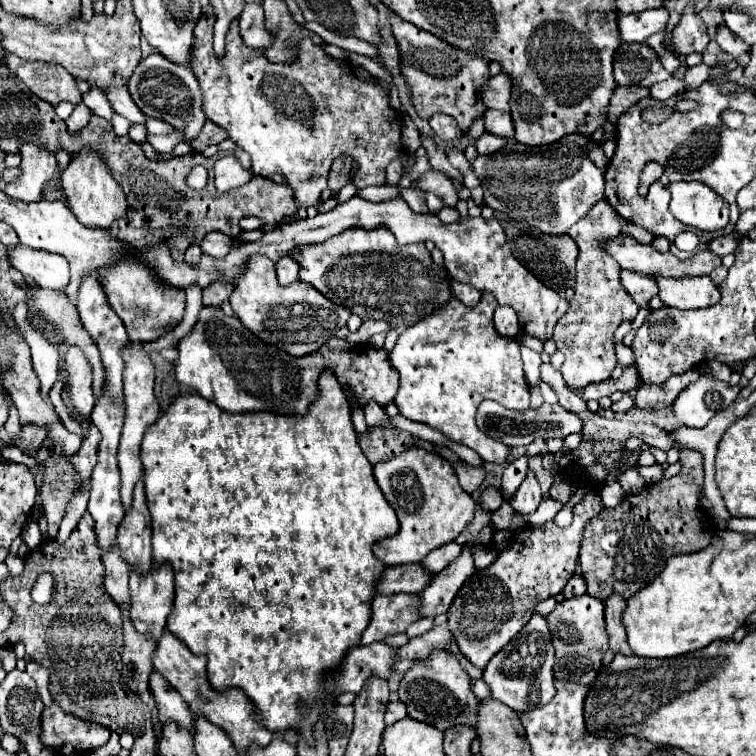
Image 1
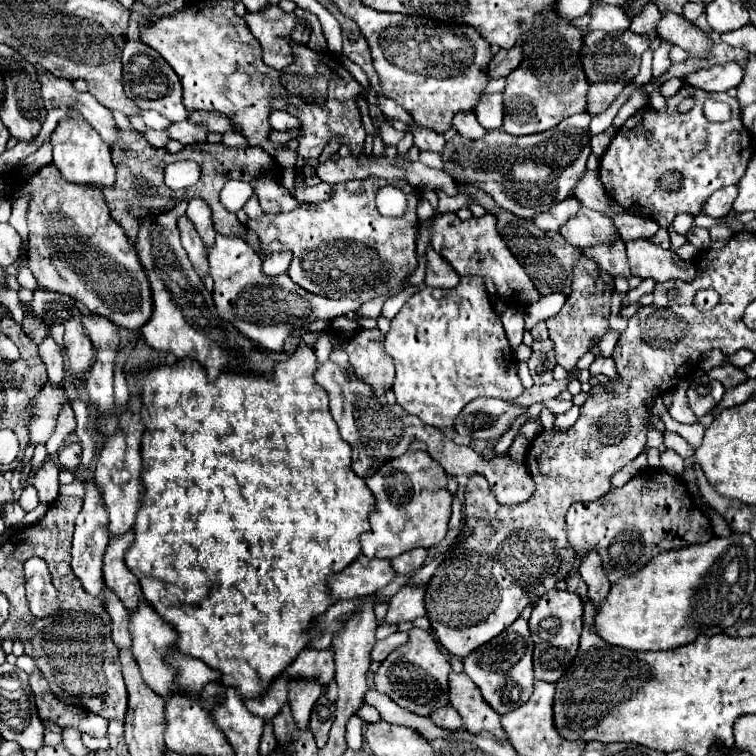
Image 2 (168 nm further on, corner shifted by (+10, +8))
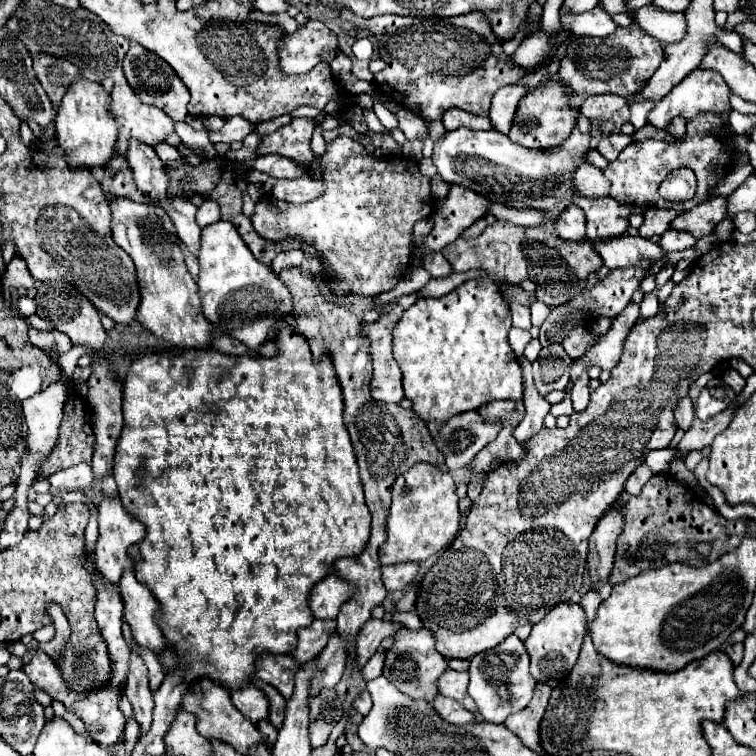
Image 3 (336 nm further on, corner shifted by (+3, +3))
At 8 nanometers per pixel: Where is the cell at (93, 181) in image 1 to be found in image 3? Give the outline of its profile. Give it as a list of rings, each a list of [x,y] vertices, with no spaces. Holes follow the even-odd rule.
[[[78,79],[72,83],[68,93],[64,95],[58,115],[56,115],[56,137],[60,147],[64,149],[64,157],[70,165],[70,169],[78,167],[104,167],[114,155],[116,155],[116,137],[118,137],[118,125],[112,121],[108,113],[110,97],[104,93],[100,83]]]

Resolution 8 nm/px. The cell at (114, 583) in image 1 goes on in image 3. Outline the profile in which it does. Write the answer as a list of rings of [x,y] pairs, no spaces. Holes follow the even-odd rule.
[[[134,643],[130,649],[130,663],[128,663],[128,677],[124,681],[124,693],[132,703],[134,717],[140,723],[142,733],[146,733],[152,723],[154,701],[152,701],[152,693],[148,689],[148,669],[146,669],[144,661],[140,659],[140,655],[136,653]]]

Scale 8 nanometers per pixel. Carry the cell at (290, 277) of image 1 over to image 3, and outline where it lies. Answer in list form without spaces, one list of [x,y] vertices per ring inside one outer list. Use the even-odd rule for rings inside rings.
[[[290,249],[280,253],[280,257],[276,257],[276,261],[272,261],[272,271],[280,273],[280,269],[292,269],[296,265],[302,265],[304,261],[304,251],[302,249]]]

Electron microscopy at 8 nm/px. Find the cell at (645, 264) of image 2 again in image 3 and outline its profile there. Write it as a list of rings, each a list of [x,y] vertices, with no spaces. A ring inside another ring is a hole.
[[[622,235],[618,239],[600,241],[594,245],[594,249],[600,253],[604,265],[610,269],[638,265],[642,261],[654,265],[666,255],[658,243],[644,239],[640,235]]]

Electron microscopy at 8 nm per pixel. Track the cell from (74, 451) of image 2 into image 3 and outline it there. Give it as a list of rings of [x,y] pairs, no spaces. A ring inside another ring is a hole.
[[[78,463],[74,467],[60,469],[54,475],[50,475],[50,485],[58,491],[62,491],[62,489],[66,489],[66,491],[84,489],[92,481],[94,481],[94,475],[92,475],[92,465],[90,463]]]

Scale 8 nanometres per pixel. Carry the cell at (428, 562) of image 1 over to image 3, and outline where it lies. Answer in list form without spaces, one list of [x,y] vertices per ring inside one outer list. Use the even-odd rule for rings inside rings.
[[[388,565],[382,567],[382,581],[388,591],[406,589],[418,573],[418,565]]]

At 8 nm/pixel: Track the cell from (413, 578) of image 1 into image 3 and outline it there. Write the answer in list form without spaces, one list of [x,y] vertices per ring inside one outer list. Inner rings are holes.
[[[334,573],[324,577],[314,589],[310,591],[310,607],[316,619],[336,619],[340,605],[348,601],[352,595],[352,585],[346,581],[340,581]]]

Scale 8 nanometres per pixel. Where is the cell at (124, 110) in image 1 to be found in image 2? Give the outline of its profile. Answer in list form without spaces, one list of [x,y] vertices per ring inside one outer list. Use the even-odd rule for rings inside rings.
[[[143,110],[141,118],[145,120],[147,128],[153,128],[153,130],[167,130],[171,126],[171,120],[167,120],[165,116],[161,116],[159,112],[153,112],[153,110]]]

